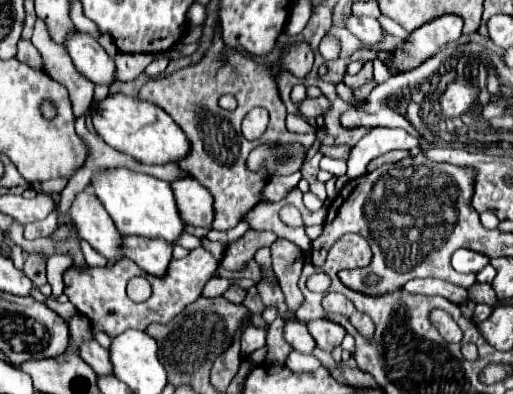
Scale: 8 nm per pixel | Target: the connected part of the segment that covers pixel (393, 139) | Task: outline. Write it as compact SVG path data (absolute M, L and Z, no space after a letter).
M374 128L370 134L366 134L354 148L348 158L348 176L364 176L366 166L370 160L374 160L380 154L386 154L394 148L414 148L418 142L414 136L410 136L406 130L400 128Z

